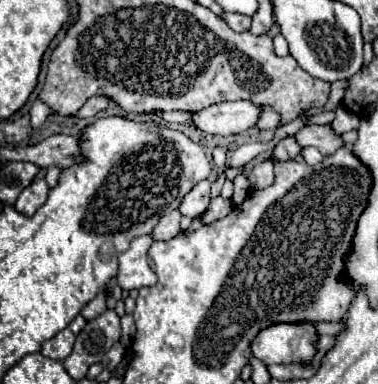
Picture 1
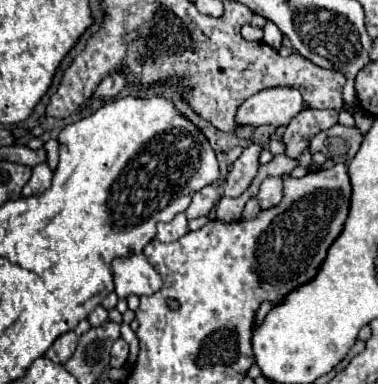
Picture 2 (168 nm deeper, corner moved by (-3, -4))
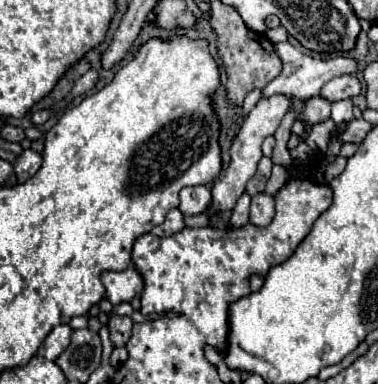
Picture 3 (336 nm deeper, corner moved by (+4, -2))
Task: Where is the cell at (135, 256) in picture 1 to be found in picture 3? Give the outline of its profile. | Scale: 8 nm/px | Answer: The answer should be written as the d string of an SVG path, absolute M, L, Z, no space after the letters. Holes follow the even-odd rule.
M129 266L123 272L103 272L101 282L107 290L105 296L113 306L137 298L145 288L141 272L135 266Z

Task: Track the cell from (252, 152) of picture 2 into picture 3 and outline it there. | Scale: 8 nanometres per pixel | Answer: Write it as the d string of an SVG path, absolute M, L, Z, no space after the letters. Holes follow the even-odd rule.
M271 96L271 98L261 98L257 102L257 106L249 112L249 116L245 118L245 122L243 122L243 126L241 126L241 130L239 130L239 134L233 140L233 146L229 150L229 154L231 154L229 166L213 182L213 204L217 210L231 210L235 206L235 202L239 200L239 196L245 192L245 184L255 174L257 162L263 156L261 154L261 142L267 136L275 134L279 122L283 120L283 116L289 110L289 104L291 104L291 100L287 96Z

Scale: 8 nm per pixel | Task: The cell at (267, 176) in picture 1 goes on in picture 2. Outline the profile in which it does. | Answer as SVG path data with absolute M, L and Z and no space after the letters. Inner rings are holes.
M266 178L258 192L258 202L262 210L278 206L282 200L282 178Z

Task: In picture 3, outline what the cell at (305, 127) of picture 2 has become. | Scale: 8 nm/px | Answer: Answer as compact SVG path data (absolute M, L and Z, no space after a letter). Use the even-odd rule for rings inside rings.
M313 96L305 102L305 108L301 112L301 122L305 126L315 126L319 122L325 122L329 120L329 110L331 110L331 104L319 96Z

